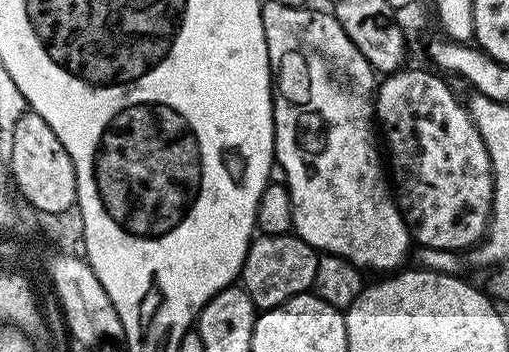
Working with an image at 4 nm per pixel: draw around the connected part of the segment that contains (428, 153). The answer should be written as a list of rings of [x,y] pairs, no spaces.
[[[402,69],[400,71],[394,71],[392,73],[386,74],[384,76],[385,79],[382,81],[380,80],[379,86],[376,88],[375,91],[375,119],[376,122],[379,124],[379,131],[380,134],[383,136],[385,134],[385,139],[387,142],[389,142],[389,155],[387,151],[387,167],[388,170],[391,172],[391,187],[392,190],[395,192],[395,198],[397,200],[397,208],[401,210],[401,216],[404,217],[406,225],[409,226],[409,234],[412,236],[414,240],[418,239],[418,244],[420,244],[421,247],[434,247],[437,251],[452,251],[454,253],[461,253],[461,250],[466,247],[466,249],[472,249],[477,246],[478,243],[481,242],[482,239],[485,237],[485,232],[489,230],[489,221],[493,214],[493,166],[491,165],[491,157],[487,153],[487,145],[483,141],[483,137],[479,133],[479,129],[477,126],[474,125],[472,117],[470,117],[469,112],[467,110],[466,104],[464,102],[461,103],[459,100],[456,99],[455,96],[453,96],[453,91],[451,88],[448,87],[447,84],[444,83],[443,80],[440,79],[442,76],[440,74],[434,73],[432,70],[429,71],[409,71],[410,69]]]

